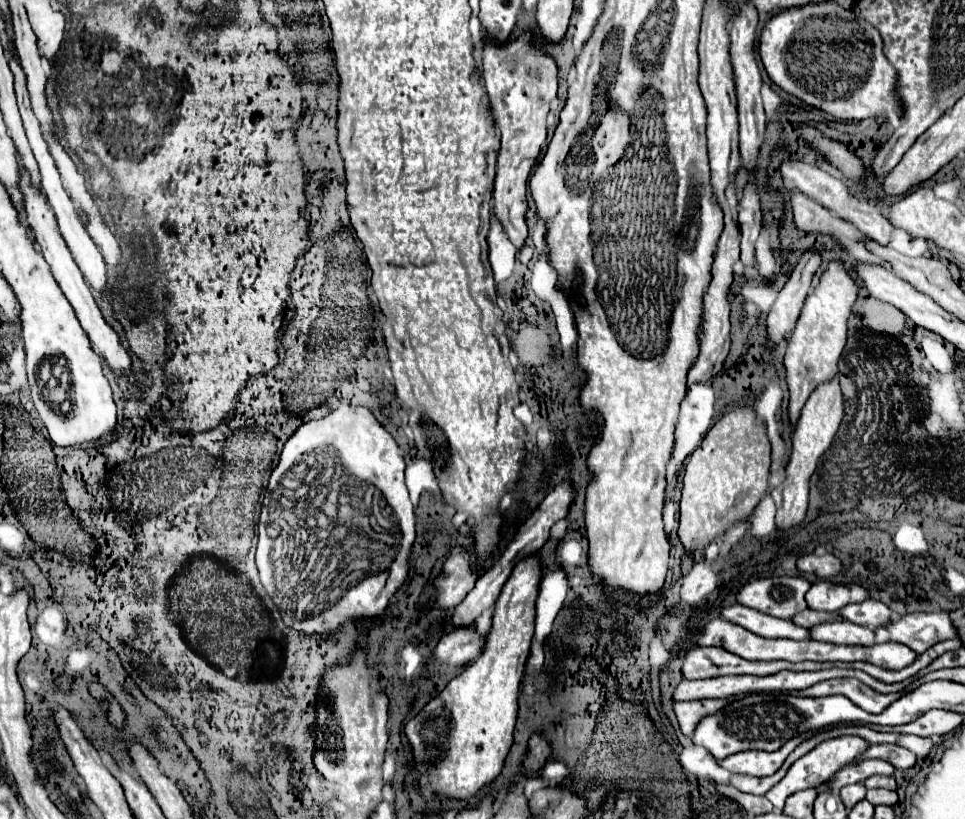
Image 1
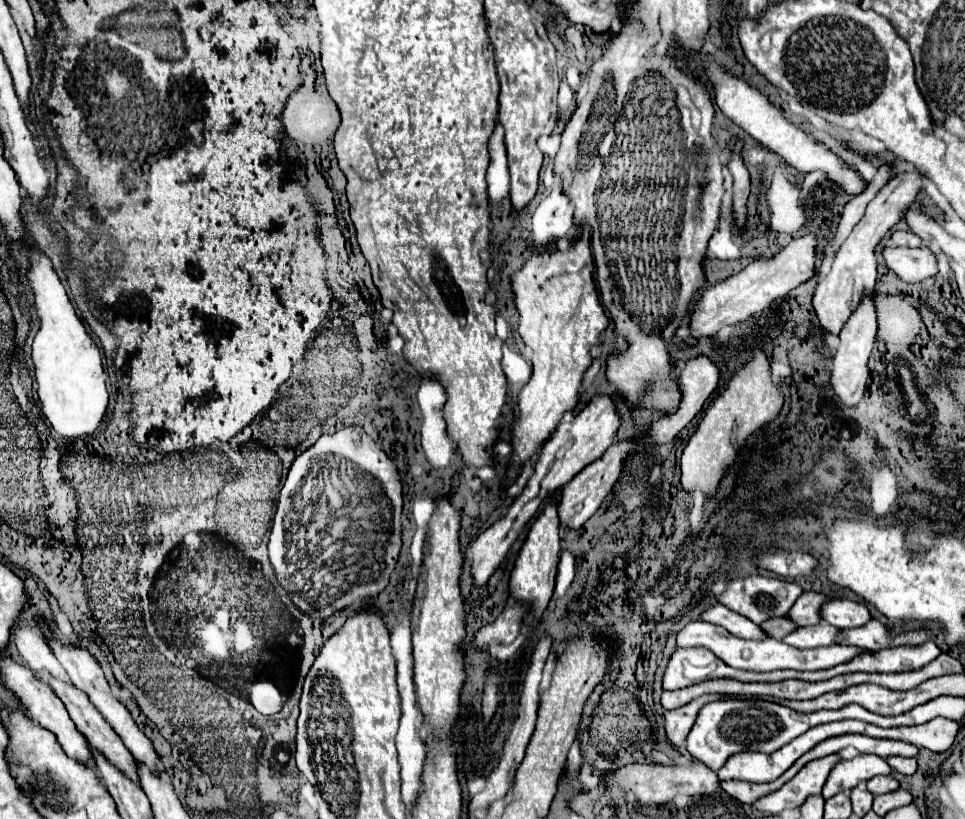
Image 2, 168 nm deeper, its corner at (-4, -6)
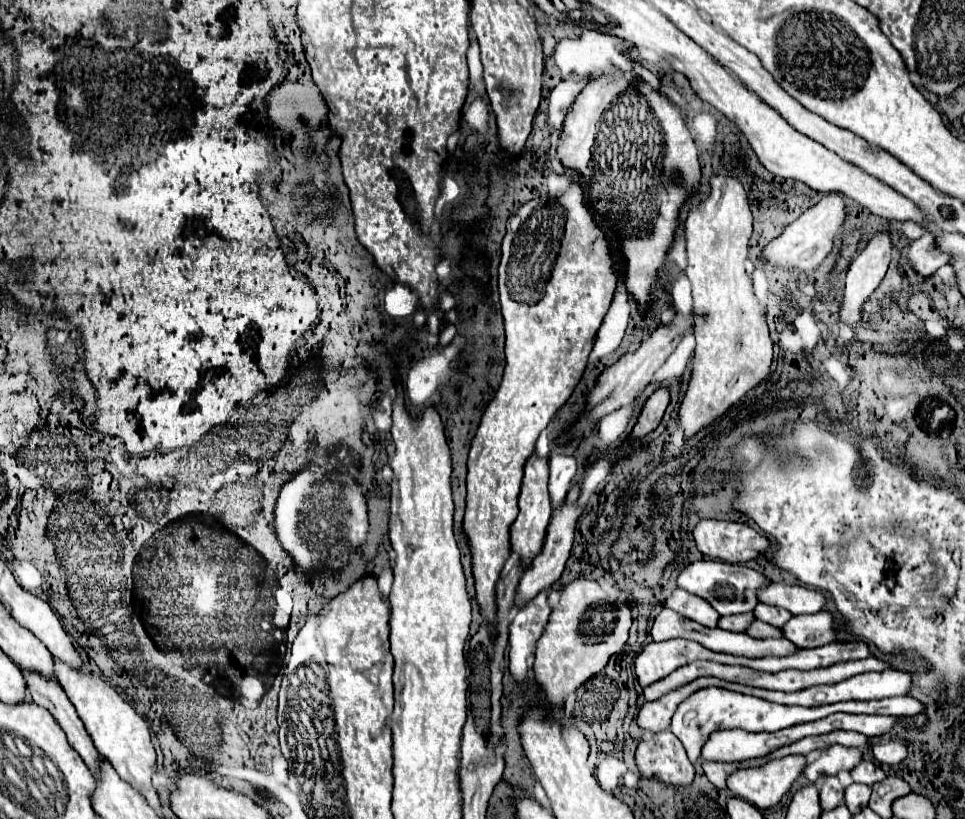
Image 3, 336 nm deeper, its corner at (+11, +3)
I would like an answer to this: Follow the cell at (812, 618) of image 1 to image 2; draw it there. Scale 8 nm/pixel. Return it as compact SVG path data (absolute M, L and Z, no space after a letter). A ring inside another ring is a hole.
M780 617L780 619L768 619L768 623L762 623L764 631L768 631L770 637L774 639L784 639L792 631L798 629L798 625L790 617Z

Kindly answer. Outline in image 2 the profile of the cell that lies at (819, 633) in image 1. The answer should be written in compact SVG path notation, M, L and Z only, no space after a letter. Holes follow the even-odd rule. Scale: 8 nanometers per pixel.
M818 623L818 625L808 625L808 627L800 627L794 633L790 633L788 637L784 637L782 641L798 647L798 649L808 649L808 647L828 647L828 645L836 645L836 637L840 635L840 629L834 629L828 623Z

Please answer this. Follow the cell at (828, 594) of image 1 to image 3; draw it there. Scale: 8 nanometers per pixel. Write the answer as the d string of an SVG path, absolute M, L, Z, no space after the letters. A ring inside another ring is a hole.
M757 604L755 610L753 610L753 616L755 620L761 620L761 622L767 622L775 628L781 628L793 614L777 608L777 606L765 606L765 604Z

